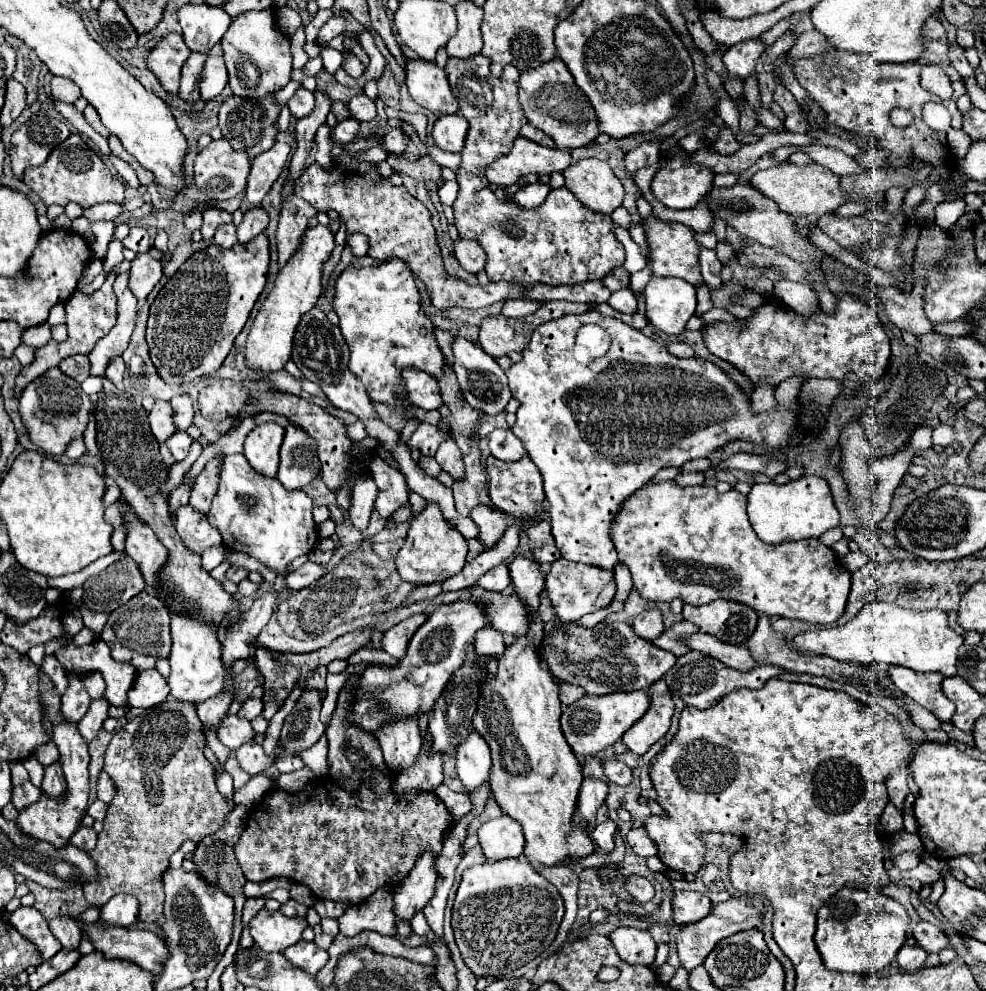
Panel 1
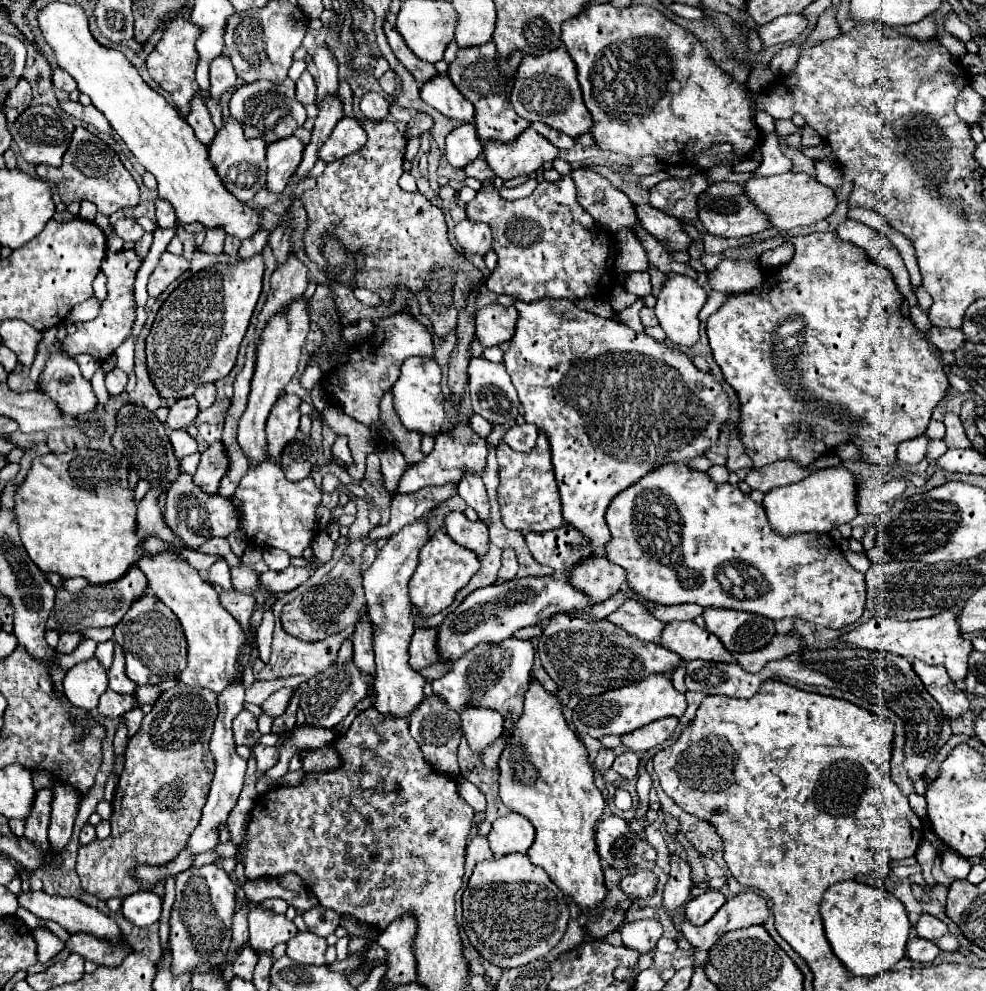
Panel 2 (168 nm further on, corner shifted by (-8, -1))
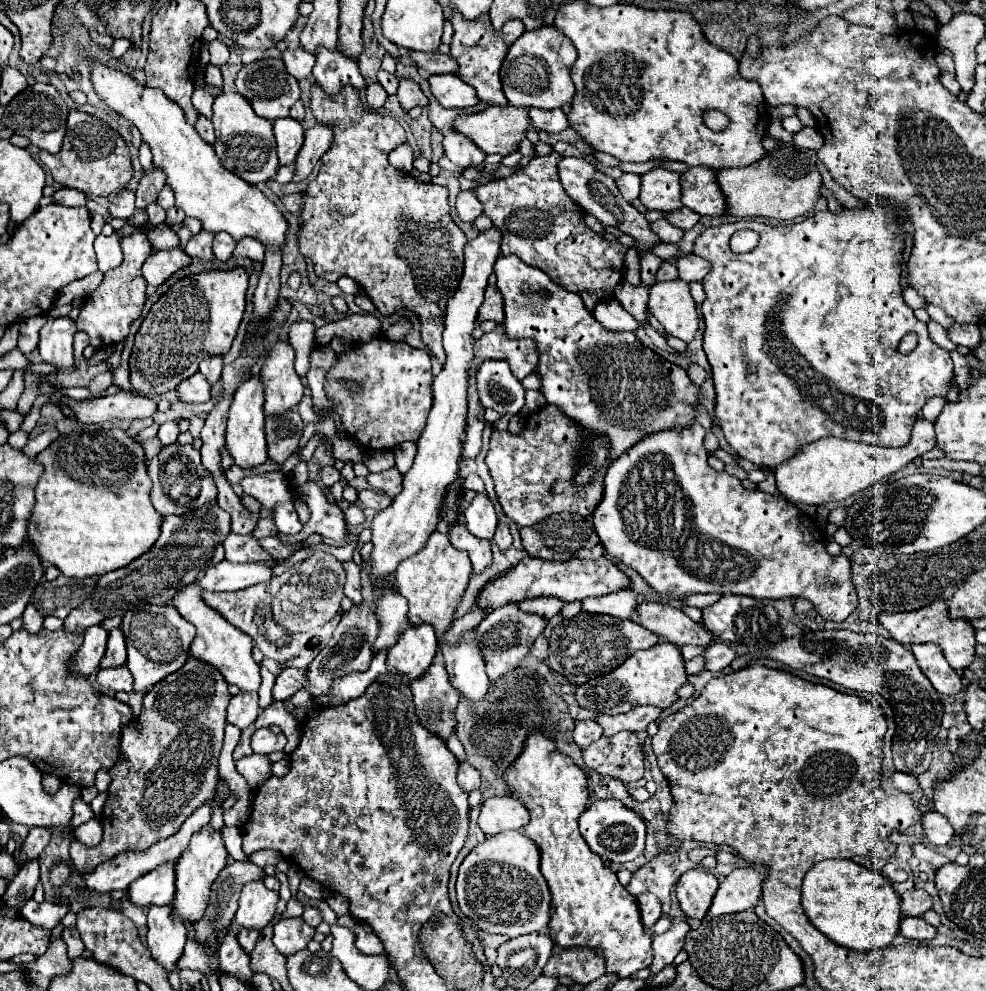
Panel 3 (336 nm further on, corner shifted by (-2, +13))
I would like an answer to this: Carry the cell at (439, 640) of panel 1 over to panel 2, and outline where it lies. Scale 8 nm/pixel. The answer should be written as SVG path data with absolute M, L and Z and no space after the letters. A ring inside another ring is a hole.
M527 576L527 578L513 578L509 582L483 586L475 592L471 592L465 602L447 618L443 620L439 628L439 640L437 648L441 654L441 660L455 662L465 652L469 652L473 646L481 642L501 642L509 636L513 636L519 628L541 624L543 620L549 620L553 614L567 614L575 610L587 608L591 602L581 594L581 590L573 590L569 586L569 578L561 576Z

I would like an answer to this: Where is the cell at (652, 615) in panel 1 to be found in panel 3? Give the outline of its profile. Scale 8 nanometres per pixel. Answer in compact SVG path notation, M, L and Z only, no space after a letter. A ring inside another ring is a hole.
M619 590L599 598L583 600L583 610L591 614L609 614L621 620L633 618L637 612L637 594L633 590Z

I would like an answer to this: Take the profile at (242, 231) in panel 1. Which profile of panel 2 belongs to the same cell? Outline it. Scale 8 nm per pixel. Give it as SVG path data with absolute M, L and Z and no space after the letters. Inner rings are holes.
M261 228L253 238L243 240L239 246L239 258L245 260L245 258L251 258L255 254L261 254L263 248L267 246L267 236L269 236L269 232L265 228Z

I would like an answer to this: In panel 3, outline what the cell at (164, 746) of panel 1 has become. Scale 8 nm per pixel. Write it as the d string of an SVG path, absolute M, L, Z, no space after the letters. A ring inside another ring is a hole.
M191 656L183 668L151 686L135 724L123 728L121 756L109 770L109 798L99 818L103 840L97 846L85 846L71 838L69 854L79 872L89 874L123 850L145 850L155 840L173 836L183 820L215 792L219 782L217 758L223 746L229 700L231 694L223 676Z

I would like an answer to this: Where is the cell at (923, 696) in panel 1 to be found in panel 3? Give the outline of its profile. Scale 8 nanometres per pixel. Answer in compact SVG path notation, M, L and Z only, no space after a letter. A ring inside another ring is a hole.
M915 644L911 652L917 658L919 668L929 678L933 688L945 696L957 696L963 688L961 676L947 664L941 648L937 644Z

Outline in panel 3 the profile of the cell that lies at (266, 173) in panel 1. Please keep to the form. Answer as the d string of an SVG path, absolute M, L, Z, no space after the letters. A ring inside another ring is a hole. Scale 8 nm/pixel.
M279 118L273 122L273 136L277 142L279 164L291 164L303 146L303 126L291 118Z

